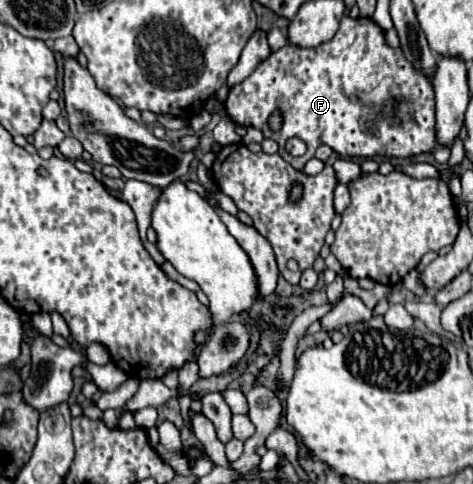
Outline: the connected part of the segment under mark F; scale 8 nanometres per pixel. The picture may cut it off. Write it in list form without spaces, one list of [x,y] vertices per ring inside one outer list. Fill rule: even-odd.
[[[343,16],[337,34],[335,34],[329,42],[323,42],[323,44],[317,46],[317,48],[299,48],[299,46],[287,44],[287,46],[283,46],[281,50],[273,52],[267,60],[263,60],[263,62],[257,66],[257,70],[255,70],[249,78],[245,78],[241,84],[237,84],[237,86],[231,88],[231,92],[229,92],[227,100],[225,100],[225,110],[227,110],[227,114],[231,116],[231,120],[233,120],[235,124],[245,126],[245,128],[247,128],[247,126],[253,126],[253,128],[261,130],[265,138],[277,140],[281,158],[287,160],[287,162],[289,162],[291,166],[295,166],[297,170],[301,170],[301,168],[305,166],[305,162],[307,162],[309,158],[313,158],[315,150],[317,150],[321,144],[327,144],[327,146],[331,146],[337,154],[341,154],[341,156],[351,156],[351,158],[355,158],[355,156],[359,156],[359,158],[371,158],[371,156],[409,158],[409,156],[417,156],[417,154],[431,152],[431,150],[437,146],[437,142],[435,142],[435,94],[433,94],[433,86],[427,82],[427,78],[423,78],[423,74],[419,74],[419,72],[403,58],[403,52],[401,52],[399,48],[387,46],[387,42],[385,42],[385,38],[383,38],[383,30],[381,30],[371,18],[349,18],[349,16]],[[273,110],[281,110],[281,112],[283,112],[283,128],[281,128],[279,132],[271,132],[269,126],[267,126],[267,118],[269,118],[269,114],[271,114]],[[293,136],[299,136],[301,140],[305,140],[305,144],[307,144],[307,148],[309,148],[309,152],[307,152],[305,156],[301,156],[301,158],[293,158],[293,156],[287,154],[287,150],[285,150],[285,140],[287,140],[287,138],[293,138]]]

